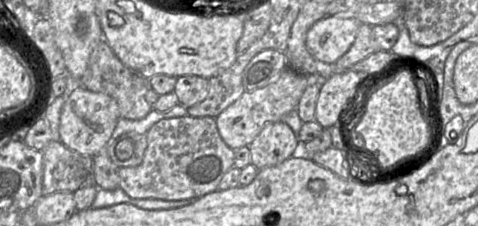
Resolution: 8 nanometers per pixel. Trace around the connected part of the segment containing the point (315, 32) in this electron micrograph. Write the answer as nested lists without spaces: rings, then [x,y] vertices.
[[[325,16],[306,35],[306,47],[320,65],[334,65],[353,44],[362,24],[356,18]]]

